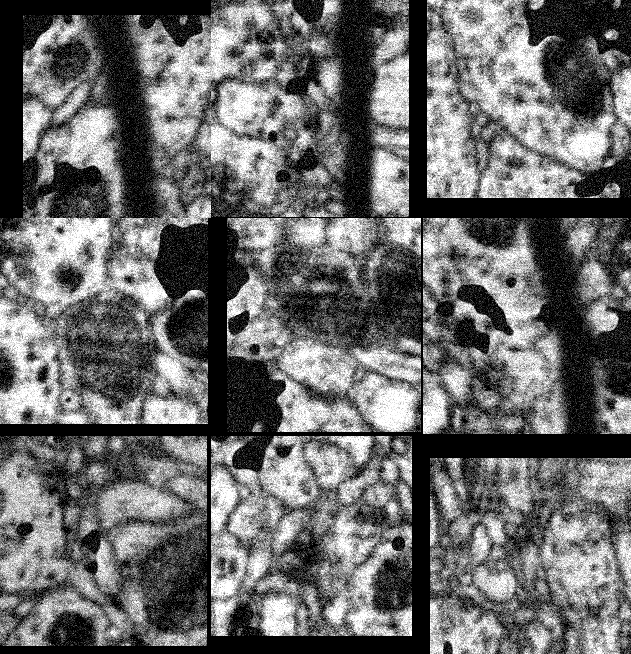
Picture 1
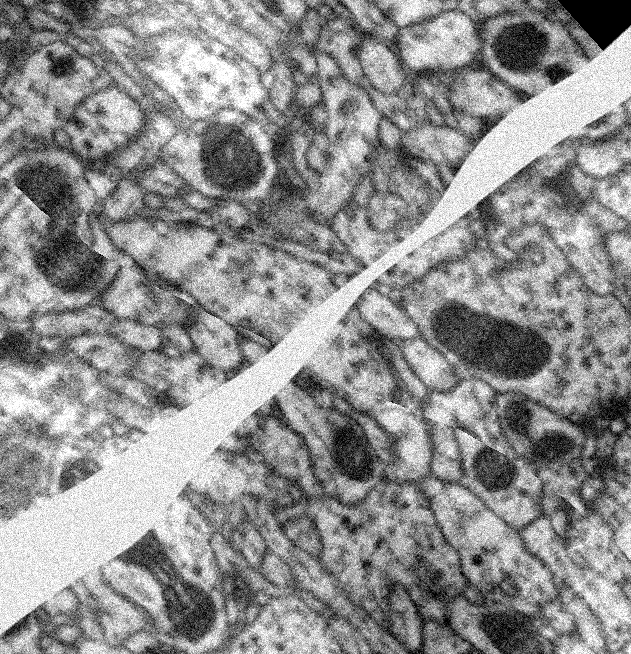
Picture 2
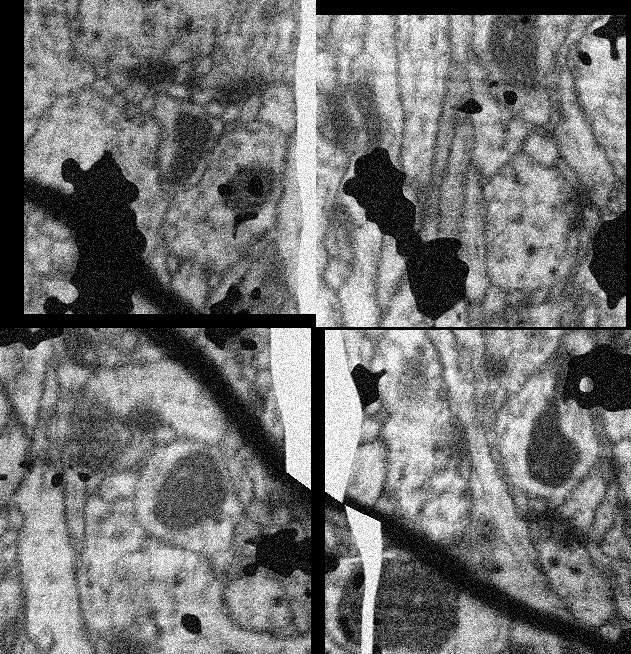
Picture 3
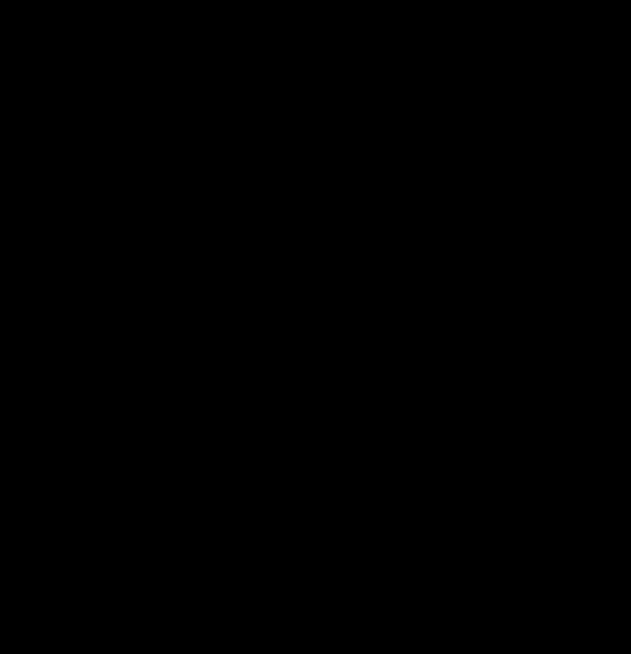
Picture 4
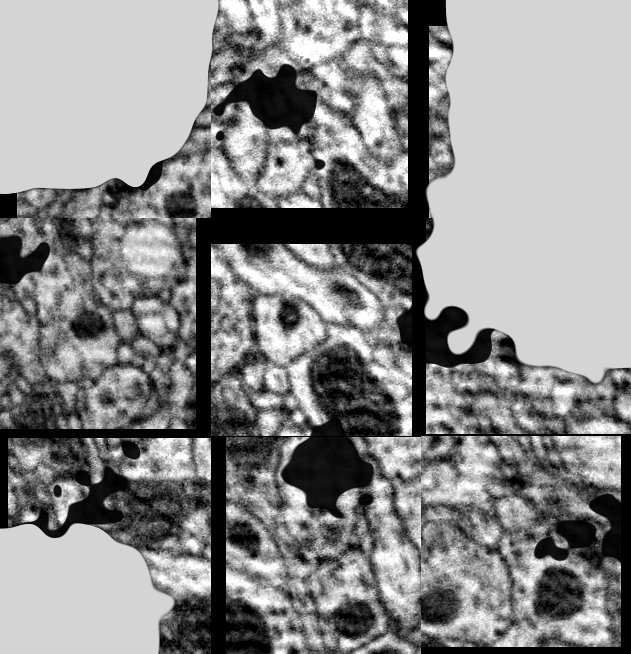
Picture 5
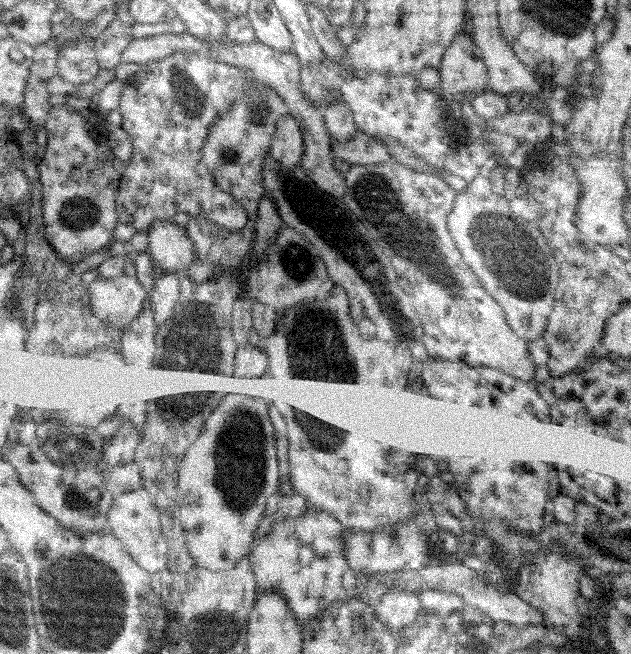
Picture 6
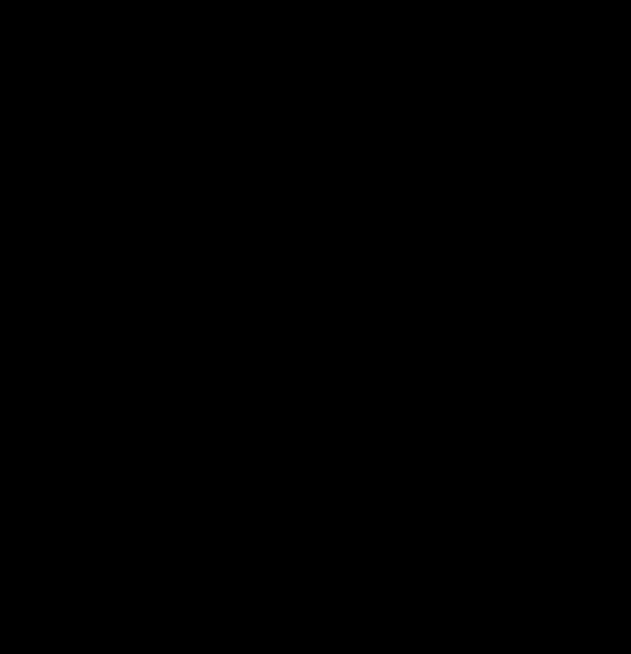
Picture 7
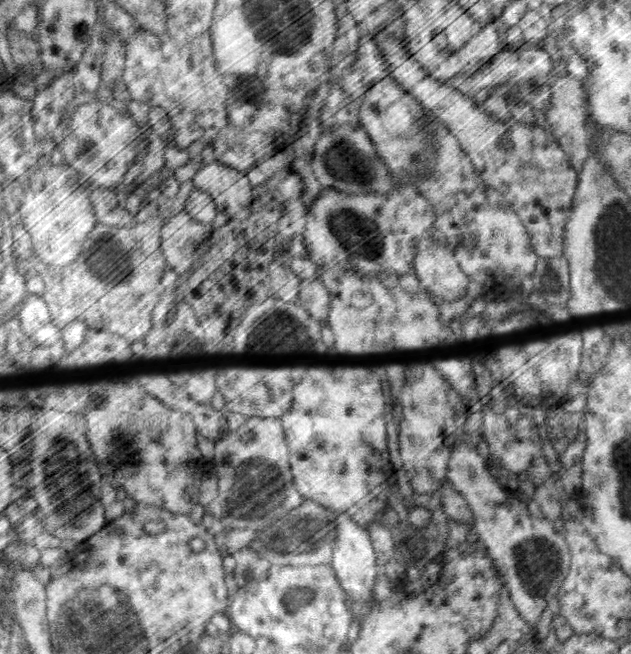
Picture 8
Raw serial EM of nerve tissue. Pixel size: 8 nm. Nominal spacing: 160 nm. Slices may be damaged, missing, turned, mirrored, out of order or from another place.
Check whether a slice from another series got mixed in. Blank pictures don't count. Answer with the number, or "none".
none

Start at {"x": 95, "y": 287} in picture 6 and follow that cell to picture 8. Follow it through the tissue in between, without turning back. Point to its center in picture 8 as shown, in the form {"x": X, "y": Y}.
{"x": 183, "y": 242}

